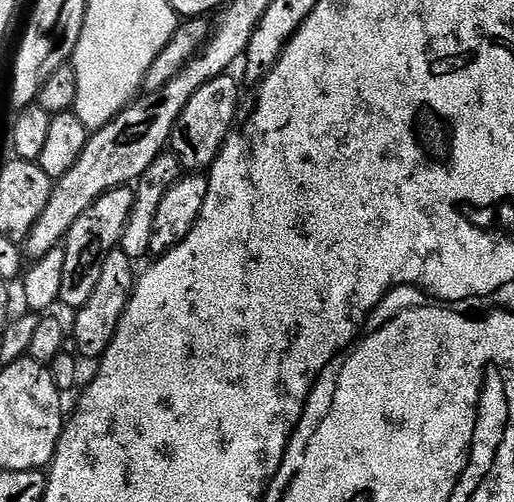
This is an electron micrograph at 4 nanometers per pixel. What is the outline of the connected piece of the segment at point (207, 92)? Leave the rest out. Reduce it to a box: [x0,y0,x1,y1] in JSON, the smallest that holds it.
[171,72,241,171]

